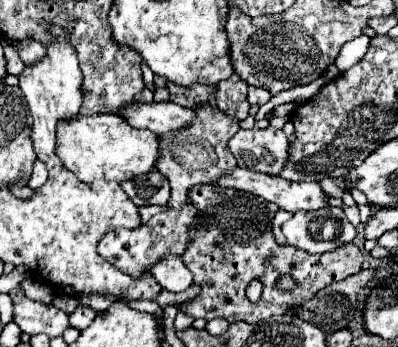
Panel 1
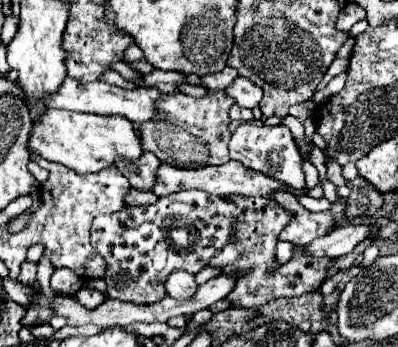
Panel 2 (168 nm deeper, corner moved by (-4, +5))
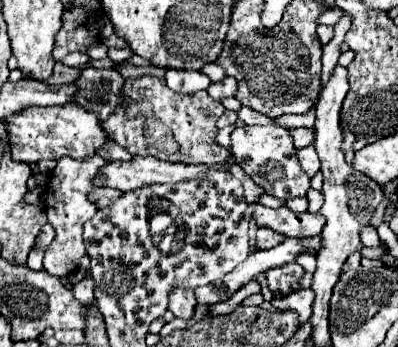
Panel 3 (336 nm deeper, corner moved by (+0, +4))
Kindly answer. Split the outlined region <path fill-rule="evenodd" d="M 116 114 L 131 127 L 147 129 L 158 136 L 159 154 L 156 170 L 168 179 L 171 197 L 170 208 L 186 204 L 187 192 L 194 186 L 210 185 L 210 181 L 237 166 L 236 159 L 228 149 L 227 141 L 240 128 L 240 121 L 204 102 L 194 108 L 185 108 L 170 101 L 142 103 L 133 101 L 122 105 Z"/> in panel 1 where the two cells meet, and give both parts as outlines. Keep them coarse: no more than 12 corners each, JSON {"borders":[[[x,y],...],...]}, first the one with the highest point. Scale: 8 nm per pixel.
{"borders":[[[133,101],[116,114],[160,136],[189,125],[193,108]],[[204,102],[158,136],[170,208],[237,166],[240,121]]]}

